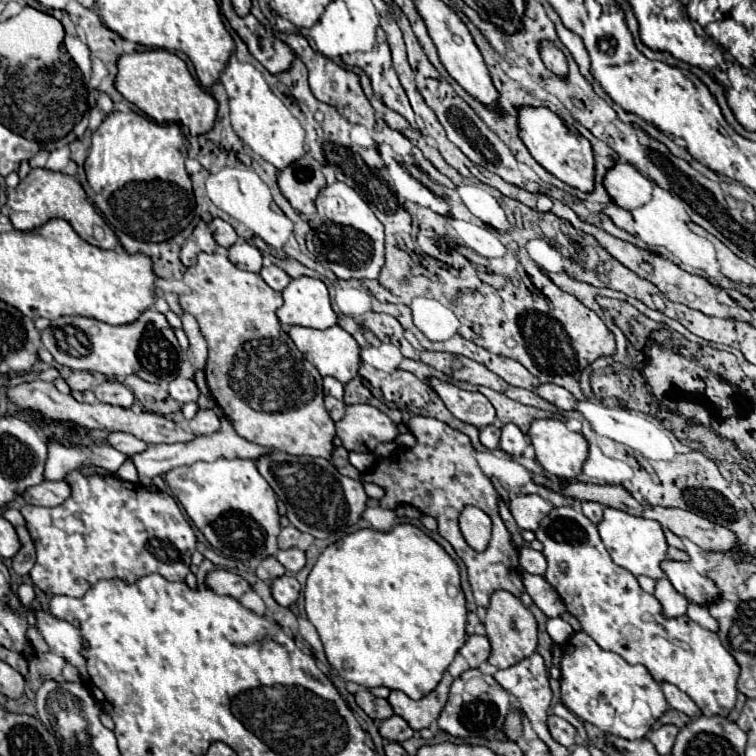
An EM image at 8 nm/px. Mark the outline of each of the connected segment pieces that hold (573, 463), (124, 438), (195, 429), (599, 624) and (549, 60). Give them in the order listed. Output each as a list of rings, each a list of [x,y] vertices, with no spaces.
[[[536,419],[528,431],[538,463],[554,477],[570,481],[582,473],[588,443],[560,419]]]
[[[112,432],[106,437],[106,443],[112,445],[114,449],[126,453],[126,455],[136,455],[136,453],[142,453],[148,445],[140,439],[136,439],[134,435],[128,435],[124,432]]]
[[[198,411],[196,417],[190,421],[190,429],[194,435],[212,435],[220,429],[220,421],[214,411]]]
[[[554,507],[544,519],[542,519],[542,523],[540,523],[540,527],[536,529],[536,539],[544,545],[544,557],[546,557],[546,561],[548,561],[548,569],[546,569],[546,581],[558,591],[558,595],[562,597],[562,601],[564,601],[564,605],[566,605],[566,611],[568,613],[572,613],[578,621],[580,621],[580,625],[582,625],[582,631],[586,631],[604,651],[614,651],[614,653],[618,653],[626,663],[630,663],[630,665],[644,665],[648,671],[650,671],[650,675],[656,679],[656,681],[666,681],[666,683],[672,683],[672,685],[676,685],[680,691],[684,691],[698,707],[700,707],[700,711],[702,711],[702,715],[706,715],[706,717],[712,717],[712,715],[722,715],[722,717],[726,717],[732,709],[734,709],[734,703],[736,703],[736,693],[738,693],[738,689],[736,689],[736,681],[738,681],[738,675],[740,675],[740,667],[738,667],[738,663],[736,663],[736,659],[724,649],[724,645],[720,643],[720,637],[718,637],[718,633],[712,633],[710,629],[706,629],[706,627],[702,627],[702,625],[698,625],[698,623],[694,623],[690,617],[686,617],[686,615],[682,615],[682,617],[676,617],[676,619],[668,619],[668,617],[664,617],[664,613],[662,613],[662,605],[658,603],[658,599],[654,597],[654,595],[648,595],[646,591],[642,591],[642,587],[638,585],[638,581],[636,581],[636,577],[634,575],[630,575],[630,571],[626,571],[626,569],[622,569],[622,567],[618,567],[612,559],[610,559],[610,553],[606,551],[606,547],[604,547],[604,543],[602,543],[602,539],[600,539],[600,535],[598,535],[598,529],[596,529],[596,525],[584,515],[584,513],[580,513],[580,511],[574,511],[572,507]]]
[[[546,43],[546,45],[542,45],[540,55],[542,55],[544,65],[546,65],[554,75],[558,75],[558,77],[562,77],[562,79],[568,77],[568,63],[566,63],[566,57],[564,57],[564,53],[562,53],[560,49],[556,49],[552,43]]]

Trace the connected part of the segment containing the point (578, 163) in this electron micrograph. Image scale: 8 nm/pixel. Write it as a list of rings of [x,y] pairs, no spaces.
[[[524,107],[520,109],[520,137],[524,145],[528,147],[530,155],[552,175],[556,175],[560,181],[564,181],[570,187],[576,187],[578,191],[592,193],[594,191],[594,153],[588,139],[584,139],[578,131],[570,131],[568,125],[550,109],[540,107]]]

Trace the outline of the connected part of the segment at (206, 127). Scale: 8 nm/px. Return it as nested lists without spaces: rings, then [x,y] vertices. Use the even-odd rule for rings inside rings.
[[[162,49],[122,53],[118,57],[116,69],[118,73],[116,73],[114,87],[120,91],[120,95],[126,101],[134,103],[150,119],[158,123],[186,125],[192,135],[208,133],[214,127],[216,107],[218,107],[216,99],[198,87],[186,63],[174,53],[162,51]]]

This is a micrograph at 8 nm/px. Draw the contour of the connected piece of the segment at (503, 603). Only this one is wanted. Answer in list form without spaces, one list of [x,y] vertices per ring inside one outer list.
[[[496,591],[490,599],[490,607],[484,619],[484,627],[492,645],[492,653],[488,663],[498,667],[498,669],[506,669],[512,667],[514,663],[530,657],[536,651],[538,645],[538,631],[536,631],[536,619],[530,613],[528,607],[522,605],[522,601],[518,597],[514,597],[508,591]]]

